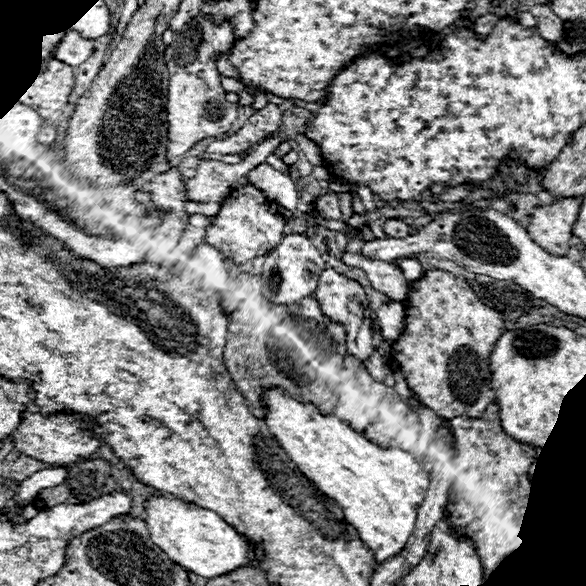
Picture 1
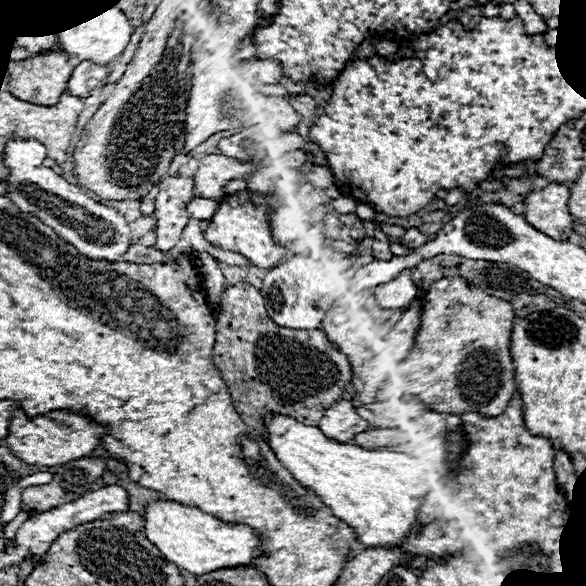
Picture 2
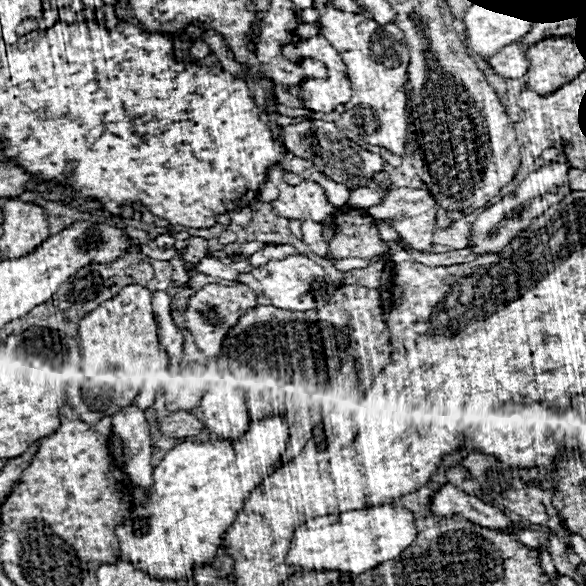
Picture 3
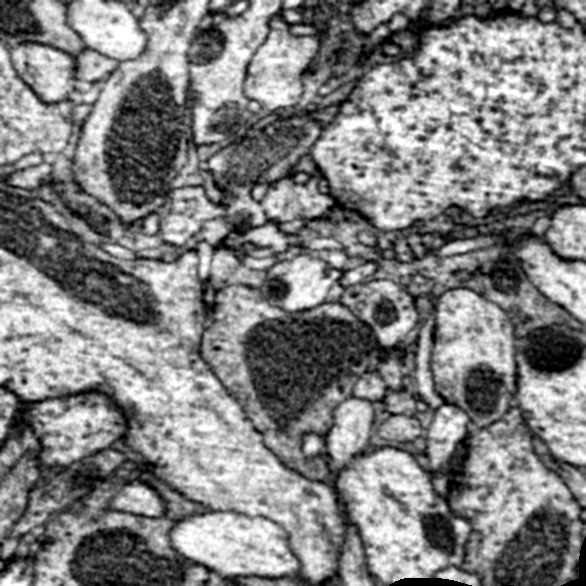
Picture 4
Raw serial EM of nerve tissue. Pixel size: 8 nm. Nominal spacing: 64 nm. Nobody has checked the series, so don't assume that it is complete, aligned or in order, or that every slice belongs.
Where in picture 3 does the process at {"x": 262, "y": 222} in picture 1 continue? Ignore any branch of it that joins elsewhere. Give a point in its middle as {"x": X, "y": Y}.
{"x": 357, "y": 237}

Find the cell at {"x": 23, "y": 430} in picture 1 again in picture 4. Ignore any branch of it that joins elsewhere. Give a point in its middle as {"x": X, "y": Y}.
{"x": 69, "y": 429}

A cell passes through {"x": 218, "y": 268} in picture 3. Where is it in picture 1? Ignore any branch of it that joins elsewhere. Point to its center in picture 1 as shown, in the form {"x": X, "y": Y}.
{"x": 492, "y": 245}

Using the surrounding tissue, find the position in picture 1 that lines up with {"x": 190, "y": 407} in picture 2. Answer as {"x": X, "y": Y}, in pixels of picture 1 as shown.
{"x": 201, "y": 408}

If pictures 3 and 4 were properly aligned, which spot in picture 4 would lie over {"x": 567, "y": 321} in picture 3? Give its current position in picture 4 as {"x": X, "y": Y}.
{"x": 26, "y": 320}

